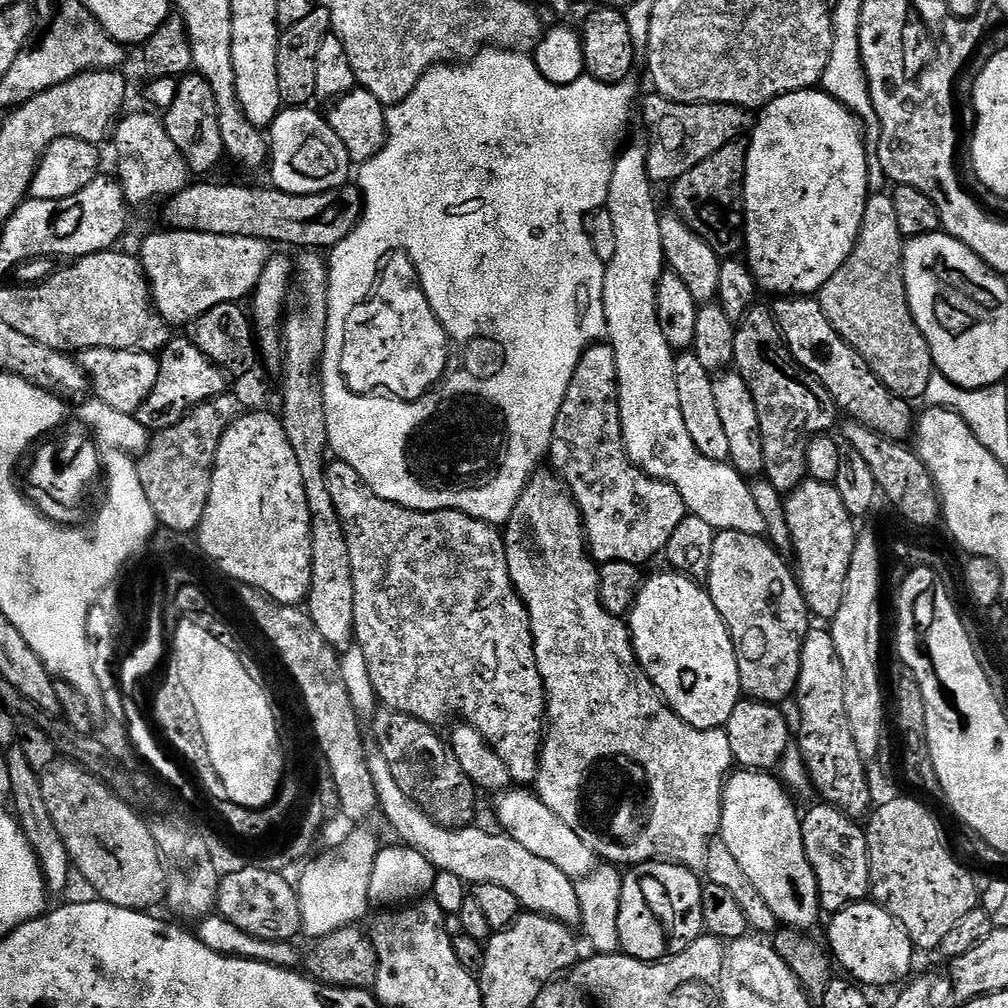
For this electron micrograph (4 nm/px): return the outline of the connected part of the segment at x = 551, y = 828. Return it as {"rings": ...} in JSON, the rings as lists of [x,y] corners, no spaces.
{"rings":[[[528,790],[512,791],[505,791],[497,799],[501,800],[494,804],[499,827],[538,858],[544,858],[551,865],[558,866],[563,874],[571,878],[589,876],[598,864],[598,857],[590,850],[590,846],[586,846],[586,842],[582,842],[582,838],[578,838],[578,834],[574,834],[574,830],[570,830],[570,826],[566,826],[562,818],[558,818],[558,814],[544,805],[539,796]]]}

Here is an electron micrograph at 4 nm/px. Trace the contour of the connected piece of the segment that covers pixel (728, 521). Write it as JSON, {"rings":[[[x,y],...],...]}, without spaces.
{"rings":[[[642,147],[628,148],[617,155],[616,165],[612,171],[610,178],[610,190],[608,191],[608,203],[606,211],[610,214],[610,222],[614,226],[614,254],[606,261],[604,270],[604,289],[602,290],[602,298],[604,299],[604,313],[606,314],[606,322],[608,323],[607,343],[612,345],[614,350],[614,358],[616,359],[616,398],[618,400],[618,410],[620,411],[620,426],[622,428],[622,438],[624,439],[624,453],[628,455],[628,460],[634,466],[638,466],[653,480],[661,480],[670,486],[674,486],[678,490],[678,494],[682,494],[684,504],[687,506],[689,513],[698,518],[702,518],[702,522],[710,522],[710,526],[722,532],[741,532],[742,534],[750,534],[751,536],[764,536],[764,523],[762,522],[762,513],[758,510],[758,505],[754,502],[754,494],[752,493],[749,481],[741,476],[731,464],[725,462],[719,464],[713,460],[707,460],[702,453],[694,446],[694,442],[690,442],[690,434],[686,431],[686,422],[682,422],[682,406],[678,406],[678,386],[674,386],[674,362],[676,356],[674,350],[666,342],[666,338],[662,338],[662,326],[658,326],[658,310],[656,309],[656,286],[660,281],[660,275],[666,270],[666,261],[664,259],[664,251],[662,250],[662,234],[660,233],[661,209],[656,209],[656,196],[652,193],[654,189],[653,180],[648,177],[648,153]]]}

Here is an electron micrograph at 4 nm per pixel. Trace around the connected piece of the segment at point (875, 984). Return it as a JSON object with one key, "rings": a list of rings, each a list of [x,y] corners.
{"rings":[[[875,902],[849,904],[829,920],[832,921],[828,924],[827,947],[835,963],[839,967],[841,964],[858,983],[869,984],[872,988],[884,988],[887,984],[909,979],[908,971],[912,968],[914,953],[912,939],[885,908]]]}

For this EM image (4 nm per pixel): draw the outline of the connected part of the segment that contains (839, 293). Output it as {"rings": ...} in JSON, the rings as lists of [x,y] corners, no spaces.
{"rings":[[[869,195],[866,210],[862,214],[860,233],[856,239],[856,249],[846,264],[826,282],[818,293],[818,299],[830,326],[841,336],[855,352],[862,354],[862,358],[870,366],[875,376],[897,376],[902,382],[908,380],[916,394],[923,394],[927,383],[930,382],[934,365],[930,346],[926,338],[918,330],[908,305],[908,295],[904,283],[904,245],[905,237],[898,230],[898,217],[894,215],[894,202],[891,195]]]}

